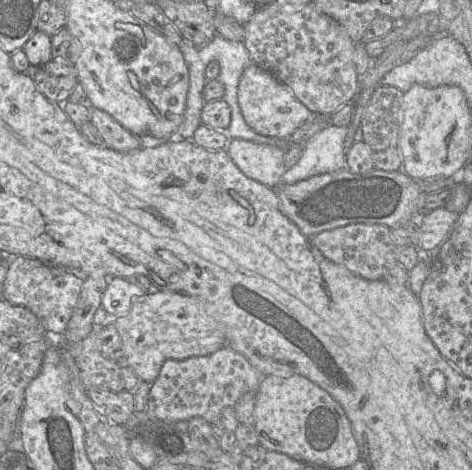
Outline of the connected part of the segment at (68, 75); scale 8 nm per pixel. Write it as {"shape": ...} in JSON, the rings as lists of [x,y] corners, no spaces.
{"shape":[[[51,59],[40,66],[35,73],[36,87],[50,101],[64,104],[78,83],[78,73],[74,64],[62,59]]]}

